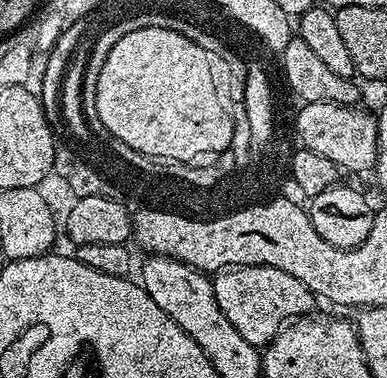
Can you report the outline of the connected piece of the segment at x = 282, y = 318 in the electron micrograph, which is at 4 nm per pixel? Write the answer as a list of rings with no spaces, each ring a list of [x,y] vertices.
[[[250,266],[249,268],[229,268],[215,273],[212,280],[214,298],[218,298],[218,306],[226,318],[230,318],[230,326],[246,338],[258,350],[272,343],[272,340],[289,322],[304,318],[315,304],[317,297],[311,290],[302,286],[294,274],[286,274],[286,270],[274,270],[270,266]]]

